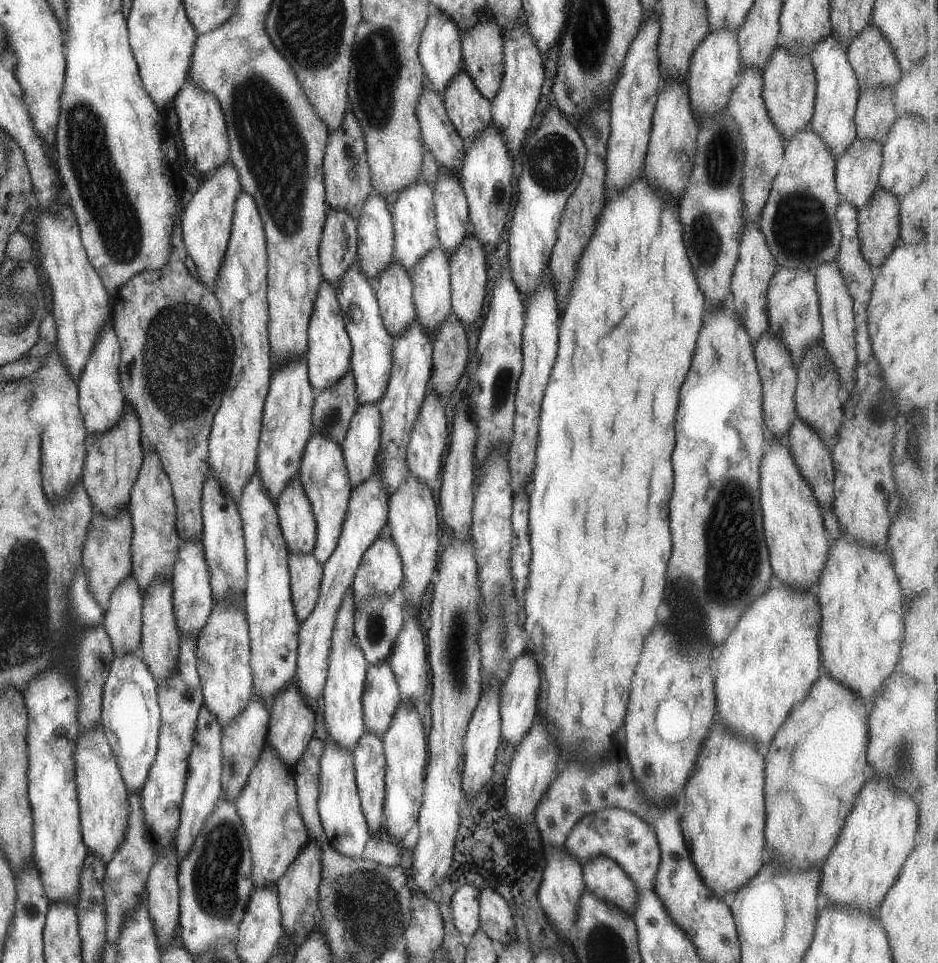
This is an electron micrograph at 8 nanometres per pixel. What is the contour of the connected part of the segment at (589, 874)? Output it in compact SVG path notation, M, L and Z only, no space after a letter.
M600 854L598 858L588 860L582 866L582 870L584 870L584 882L590 892L606 898L618 910L624 908L630 914L634 914L638 892L632 880L626 876L626 872L622 872L612 858Z

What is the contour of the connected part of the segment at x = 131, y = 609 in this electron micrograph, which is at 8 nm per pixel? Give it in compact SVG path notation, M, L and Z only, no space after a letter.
M134 576L120 582L106 608L103 626L110 637L114 654L140 652L142 646L142 590Z

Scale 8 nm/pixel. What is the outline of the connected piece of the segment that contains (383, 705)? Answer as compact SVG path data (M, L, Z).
M388 663L369 665L362 695L365 731L383 739L398 708L400 689Z

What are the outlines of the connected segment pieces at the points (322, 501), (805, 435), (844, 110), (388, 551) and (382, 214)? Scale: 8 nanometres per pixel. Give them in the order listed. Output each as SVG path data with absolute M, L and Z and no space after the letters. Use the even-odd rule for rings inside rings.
M312 431L312 436L306 444L306 450L302 455L299 479L304 486L307 497L312 503L312 512L316 521L316 542L312 554L314 558L324 566L326 560L334 554L338 546L338 538L342 532L342 522L348 512L348 502L352 494L352 483L348 476L346 460L342 452L341 444Z
M796 417L788 430L788 437L790 454L800 474L810 484L822 512L825 512L834 504L835 470L831 452L828 452L818 434L802 422L802 418Z
M834 36L824 38L818 46L811 50L811 61L814 65L817 89L815 94L815 105L809 126L822 138L822 142L828 146L834 162L838 162L844 150L856 140L857 126L855 123L855 112L859 99L859 86L854 74L854 68L848 60L848 49L846 44L838 42Z
M382 533L364 552L356 570L352 583L355 610L358 610L358 602L366 602L366 598L374 594L386 594L391 598L403 581L403 566L395 540L390 533Z
M378 193L364 202L357 220L357 259L362 274L375 282L394 256L394 228L390 204Z

